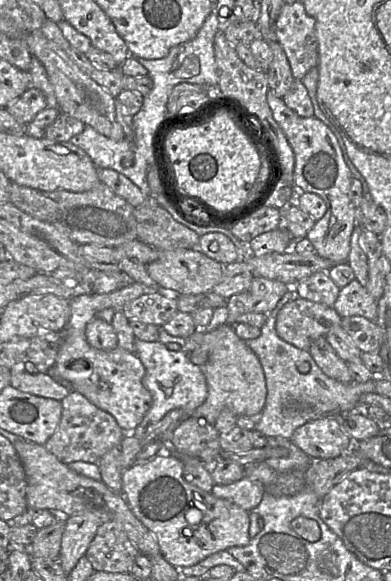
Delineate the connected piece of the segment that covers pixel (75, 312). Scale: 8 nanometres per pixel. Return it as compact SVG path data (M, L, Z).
M132 282L109 293L88 293L70 300L70 317L62 332L60 345L54 366L47 372L57 379L59 370L66 378L70 391L83 395L96 407L114 417L120 428L126 433L136 429L151 407L152 396L144 385L145 368L135 353L116 347L112 350L99 350L89 345L85 330L96 314L106 308L121 309L126 303L147 292L157 292L157 288L147 288Z

